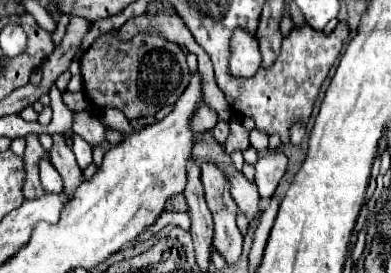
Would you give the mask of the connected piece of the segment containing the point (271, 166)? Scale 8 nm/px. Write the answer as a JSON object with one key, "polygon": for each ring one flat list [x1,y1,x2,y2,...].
{"polygon":[[270,153,270,155,258,159,258,163,256,163,256,187,258,187,258,193,260,193,264,203,276,191,280,179,286,173,286,165,288,165,288,159,284,153]]}

